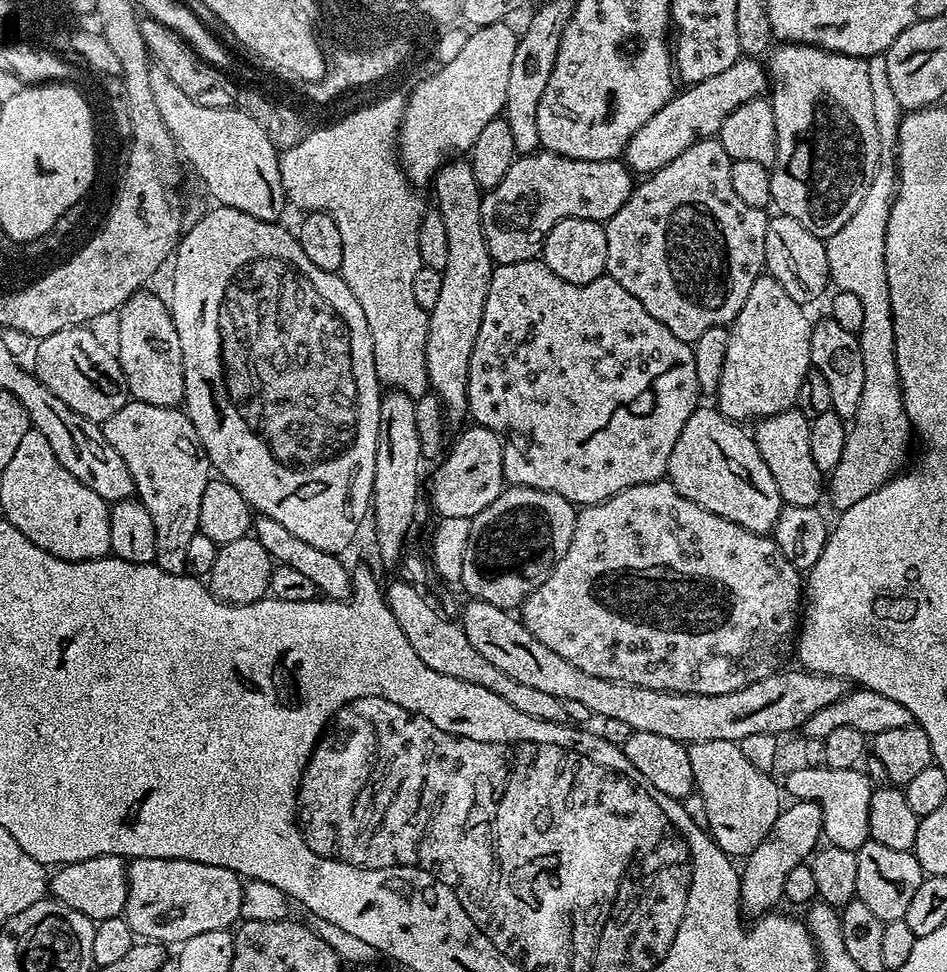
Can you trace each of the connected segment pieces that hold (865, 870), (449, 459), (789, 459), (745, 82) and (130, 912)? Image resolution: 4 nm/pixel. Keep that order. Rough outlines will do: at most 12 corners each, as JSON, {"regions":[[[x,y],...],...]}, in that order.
{"regions":[[[857,848],[856,899],[902,920],[926,875],[916,855]],[[471,427],[432,476],[437,517],[471,521],[504,493],[503,443]],[[798,410],[755,425],[762,462],[785,504],[819,505],[825,473]],[[759,59],[687,85],[630,138],[636,174],[662,170],[761,99]],[[128,864],[133,937],[179,946],[241,919],[222,866]]]}

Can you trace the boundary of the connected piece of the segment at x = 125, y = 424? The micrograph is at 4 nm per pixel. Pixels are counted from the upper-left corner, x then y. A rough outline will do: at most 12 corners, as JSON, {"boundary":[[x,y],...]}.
{"boundary":[[129,399],[102,422],[181,574],[210,479],[187,412]]}

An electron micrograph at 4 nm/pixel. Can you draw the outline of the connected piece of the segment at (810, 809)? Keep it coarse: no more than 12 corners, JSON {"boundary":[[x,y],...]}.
{"boundary":[[798,800],[743,861],[749,917],[784,900],[790,870],[821,843],[820,805]]}

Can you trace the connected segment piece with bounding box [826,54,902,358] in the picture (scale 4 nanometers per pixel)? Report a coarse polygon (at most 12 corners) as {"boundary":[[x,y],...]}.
{"boundary":[[869,56],[880,165],[827,237],[831,283],[862,302],[862,354],[896,358],[886,226],[902,109]]}

